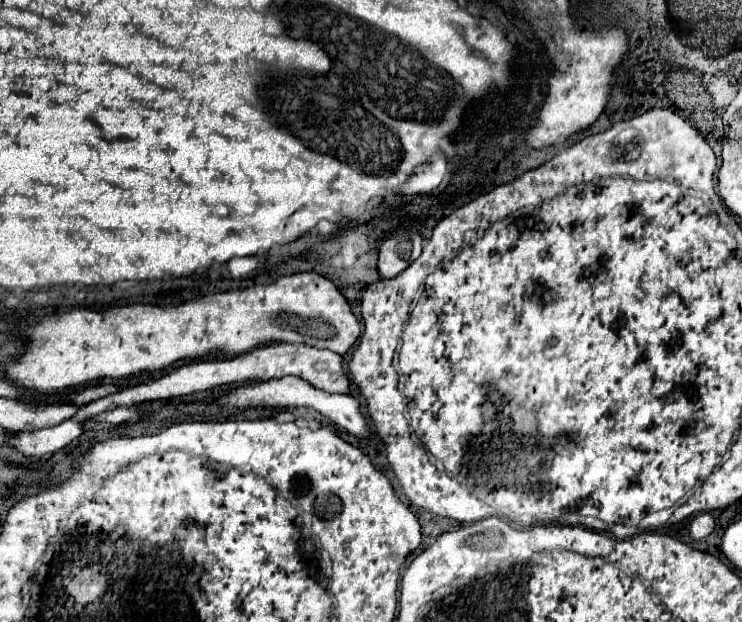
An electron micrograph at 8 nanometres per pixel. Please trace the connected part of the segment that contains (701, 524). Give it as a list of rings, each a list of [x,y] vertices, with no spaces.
[[[698,514],[694,520],[692,520],[692,524],[690,524],[690,536],[694,538],[694,540],[702,540],[702,538],[706,538],[710,532],[714,530],[714,518],[710,516],[710,514]]]

